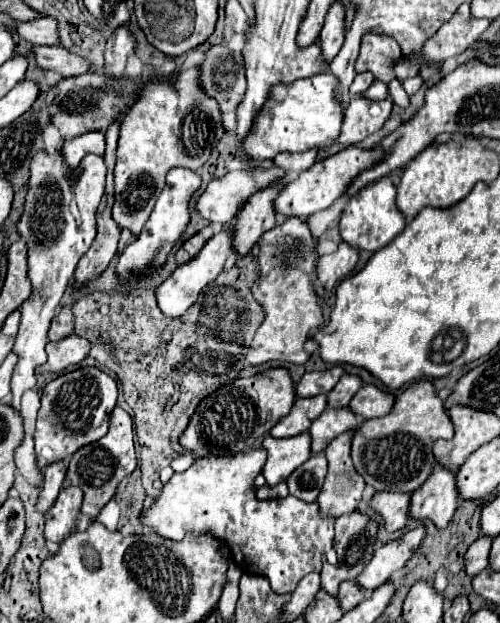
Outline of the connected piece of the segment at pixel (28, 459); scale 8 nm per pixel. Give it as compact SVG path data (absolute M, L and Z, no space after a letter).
M26 435L24 443L16 449L16 467L28 483L32 483L38 489L42 487L42 471L44 469L40 469L34 459L34 441L30 435Z

